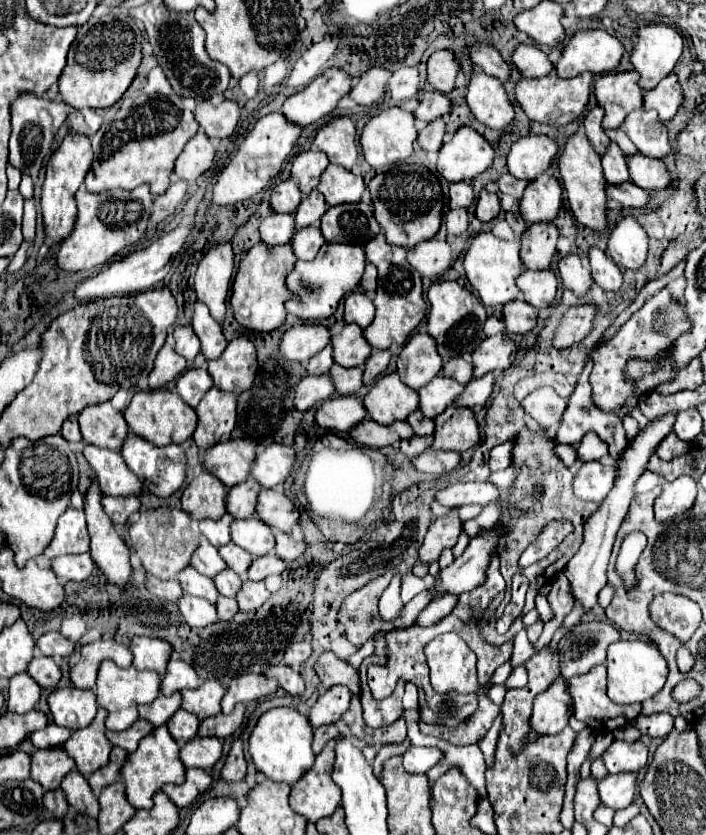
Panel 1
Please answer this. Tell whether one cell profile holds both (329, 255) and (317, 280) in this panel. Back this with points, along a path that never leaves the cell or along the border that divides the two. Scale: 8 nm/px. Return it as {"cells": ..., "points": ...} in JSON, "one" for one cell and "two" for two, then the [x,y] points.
{"cells":"one","points":[[326,269]]}

